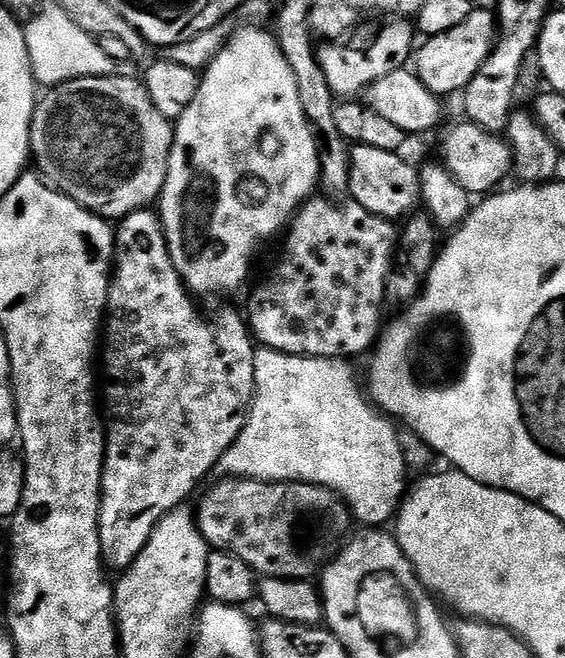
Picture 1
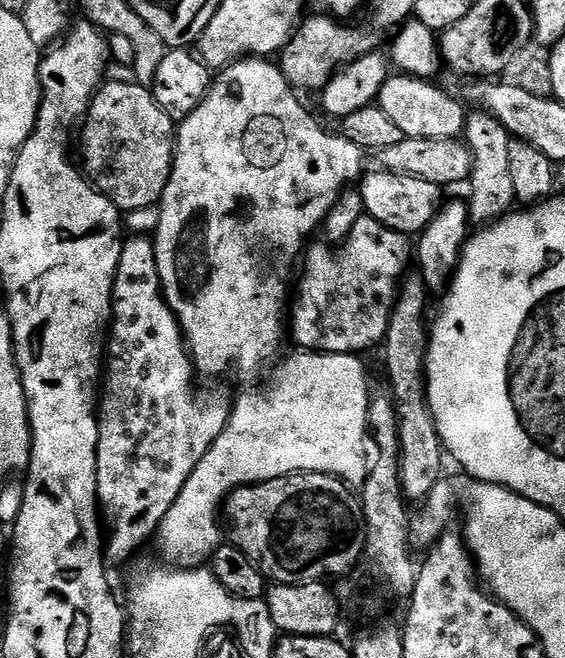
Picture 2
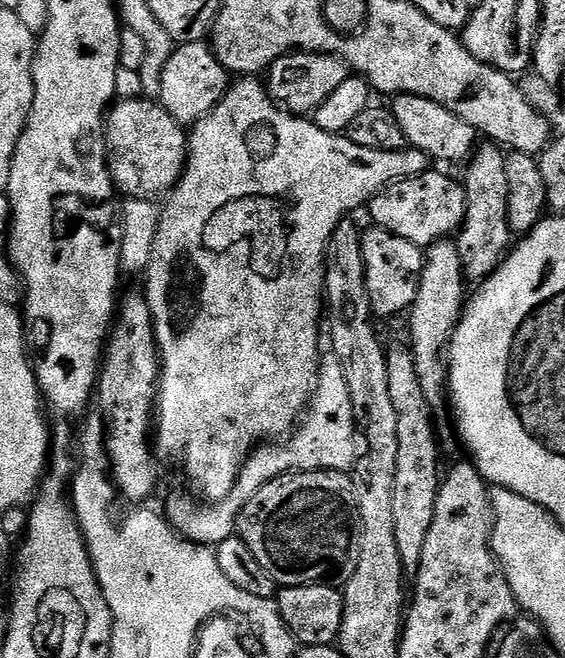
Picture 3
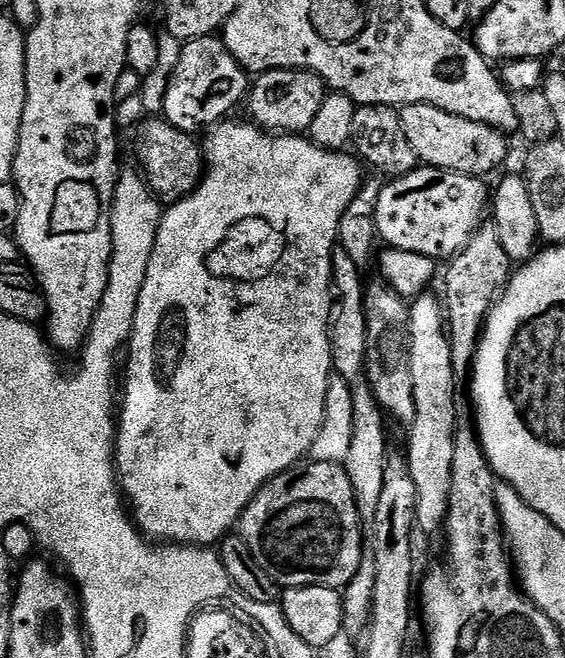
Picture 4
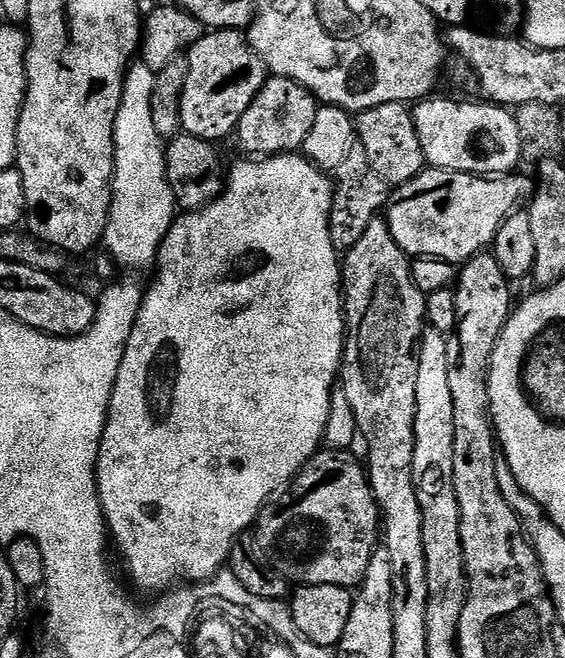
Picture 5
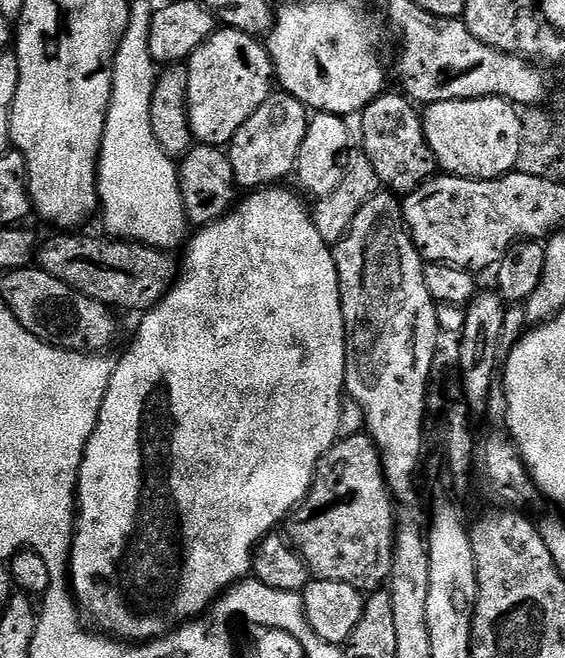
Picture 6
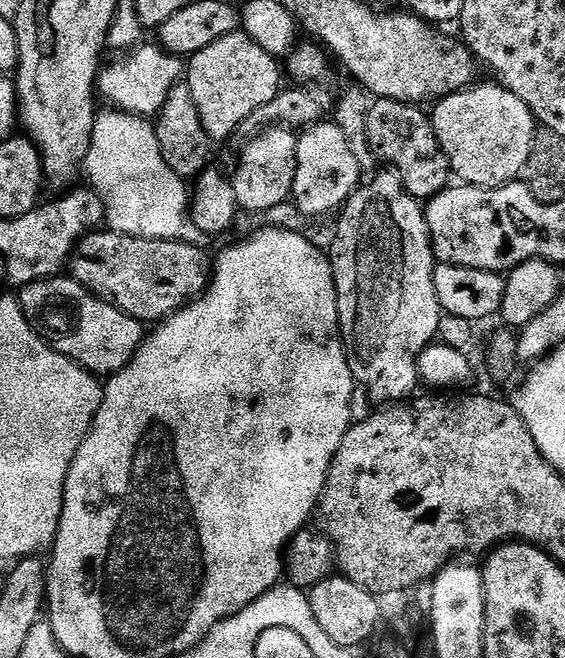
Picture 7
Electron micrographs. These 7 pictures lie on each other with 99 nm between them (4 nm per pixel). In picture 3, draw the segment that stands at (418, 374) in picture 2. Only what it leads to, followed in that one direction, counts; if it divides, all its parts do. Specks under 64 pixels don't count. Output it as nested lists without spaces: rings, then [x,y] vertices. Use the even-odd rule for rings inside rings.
[[[407,343],[396,344],[387,349],[386,355],[390,402],[394,402],[394,414],[398,414],[398,466],[394,474],[394,538],[398,542],[398,554],[405,573],[415,574],[422,558],[422,546],[426,546],[426,534],[430,534],[430,522],[434,522],[436,495],[442,479],[440,446],[436,442],[436,428],[432,425],[434,410],[426,402],[426,394],[422,394],[422,382],[418,382],[411,347]]]

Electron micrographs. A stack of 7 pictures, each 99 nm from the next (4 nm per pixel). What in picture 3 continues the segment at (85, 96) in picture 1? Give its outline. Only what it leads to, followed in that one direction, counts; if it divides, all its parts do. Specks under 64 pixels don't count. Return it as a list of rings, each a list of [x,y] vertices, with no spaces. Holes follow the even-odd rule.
[[[139,99],[113,103],[107,113],[108,173],[121,197],[156,202],[159,196],[167,197],[184,175],[188,136],[155,99]]]

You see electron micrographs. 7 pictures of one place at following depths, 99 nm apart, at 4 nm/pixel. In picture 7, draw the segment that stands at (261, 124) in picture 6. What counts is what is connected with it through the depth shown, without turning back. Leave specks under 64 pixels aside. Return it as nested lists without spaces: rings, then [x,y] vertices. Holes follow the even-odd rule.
[[[287,126],[265,128],[249,139],[252,141],[240,152],[236,176],[231,177],[237,209],[272,212],[279,204],[289,203],[298,162],[297,139],[297,133]]]

